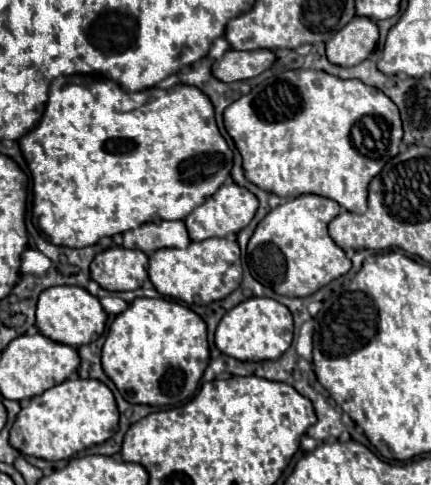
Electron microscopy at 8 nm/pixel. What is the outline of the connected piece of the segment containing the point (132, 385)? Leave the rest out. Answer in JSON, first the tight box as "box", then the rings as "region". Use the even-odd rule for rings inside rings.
{"box":[101,299,209,407],"region":[[[135,299],[109,327],[101,361],[125,401],[177,407],[195,395],[209,363],[207,327],[197,313],[177,301]]]}

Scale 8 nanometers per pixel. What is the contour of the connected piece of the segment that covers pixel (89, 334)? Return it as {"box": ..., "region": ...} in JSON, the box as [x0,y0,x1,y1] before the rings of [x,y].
{"box":[35,285,107,347],"region":[[[69,285],[49,287],[39,295],[35,325],[37,325],[39,333],[51,341],[57,341],[57,343],[63,343],[69,347],[87,345],[87,343],[95,341],[97,337],[101,337],[101,333],[105,331],[105,321],[107,321],[107,315],[103,311],[99,299],[93,297],[83,287],[69,287]]]}

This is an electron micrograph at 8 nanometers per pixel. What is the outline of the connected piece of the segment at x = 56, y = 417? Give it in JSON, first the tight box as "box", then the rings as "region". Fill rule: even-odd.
{"box":[9,379,119,461],"region":[[[69,379],[47,389],[43,395],[29,399],[13,423],[9,443],[23,455],[61,461],[111,439],[117,433],[117,423],[119,411],[107,385],[93,379]]]}

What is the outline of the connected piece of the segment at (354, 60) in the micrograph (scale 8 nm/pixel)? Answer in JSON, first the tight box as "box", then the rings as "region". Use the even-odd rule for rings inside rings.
{"box":[327,17,379,67],"region":[[[353,17],[341,31],[337,31],[327,43],[327,59],[333,65],[353,67],[365,61],[379,39],[379,29],[375,21],[367,17]]]}

